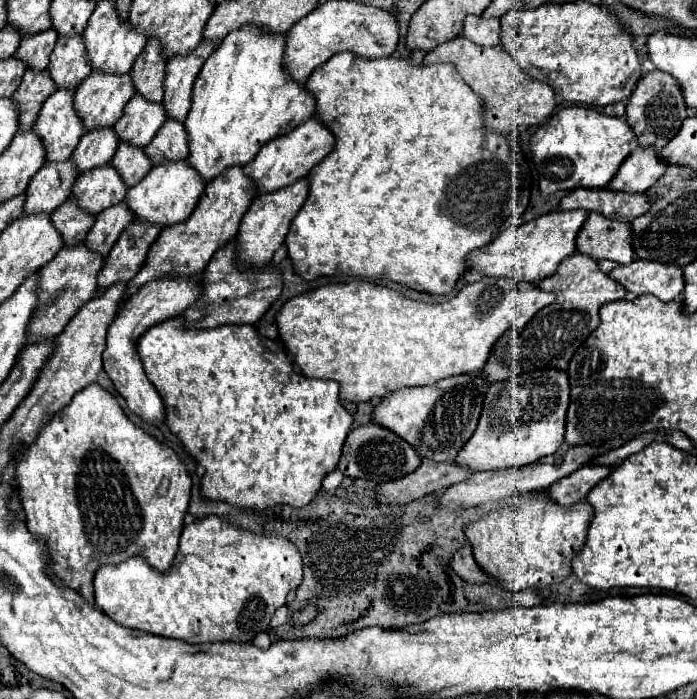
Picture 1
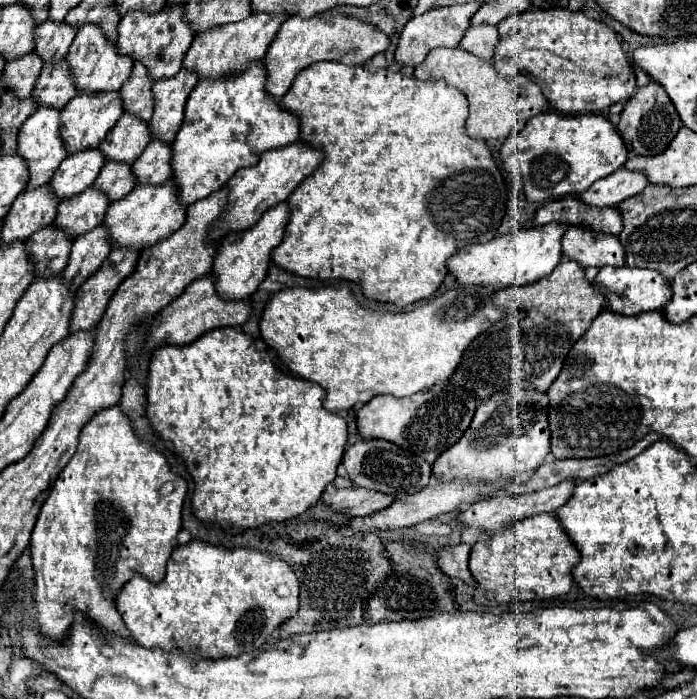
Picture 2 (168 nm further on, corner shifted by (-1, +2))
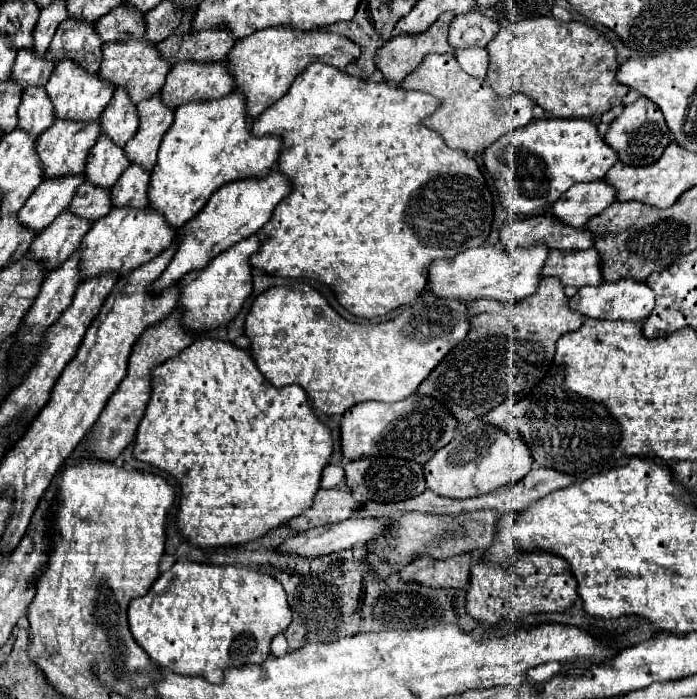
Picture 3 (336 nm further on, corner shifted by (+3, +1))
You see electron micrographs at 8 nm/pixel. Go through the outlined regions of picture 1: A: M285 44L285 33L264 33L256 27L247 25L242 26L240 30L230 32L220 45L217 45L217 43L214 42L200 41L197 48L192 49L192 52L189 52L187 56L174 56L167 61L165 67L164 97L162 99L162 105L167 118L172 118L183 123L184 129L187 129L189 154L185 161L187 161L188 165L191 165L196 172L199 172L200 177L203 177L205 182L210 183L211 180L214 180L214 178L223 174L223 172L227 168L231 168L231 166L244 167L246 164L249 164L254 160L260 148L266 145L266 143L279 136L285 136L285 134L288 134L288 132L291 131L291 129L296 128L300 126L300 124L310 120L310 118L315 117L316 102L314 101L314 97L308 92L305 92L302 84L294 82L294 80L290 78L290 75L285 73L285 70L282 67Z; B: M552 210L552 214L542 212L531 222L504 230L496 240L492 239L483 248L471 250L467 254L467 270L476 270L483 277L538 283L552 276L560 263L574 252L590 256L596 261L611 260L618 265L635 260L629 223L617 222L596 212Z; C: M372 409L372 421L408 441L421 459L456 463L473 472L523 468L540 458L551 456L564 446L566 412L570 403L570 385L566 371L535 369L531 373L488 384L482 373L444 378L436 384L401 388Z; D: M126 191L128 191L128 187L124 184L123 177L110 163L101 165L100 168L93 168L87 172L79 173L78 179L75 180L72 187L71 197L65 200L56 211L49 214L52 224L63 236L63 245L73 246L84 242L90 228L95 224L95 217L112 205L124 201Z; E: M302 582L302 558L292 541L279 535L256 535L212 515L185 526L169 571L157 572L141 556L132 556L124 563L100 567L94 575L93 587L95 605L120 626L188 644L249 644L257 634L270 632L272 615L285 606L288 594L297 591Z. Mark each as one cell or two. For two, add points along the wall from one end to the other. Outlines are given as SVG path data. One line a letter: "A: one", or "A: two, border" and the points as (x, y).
A: two, border (217, 45), (216, 49), (205, 60), (193, 81), (190, 106), (187, 116), (182, 122)
B: two, border (588, 213), (580, 224), (575, 236), (576, 251)
C: two, border (489, 385), (484, 395), (476, 427), (470, 438), (452, 460), (453, 462)
D: two, border (71, 197), (75, 199), (80, 208), (84, 208), (94, 217)
E: one

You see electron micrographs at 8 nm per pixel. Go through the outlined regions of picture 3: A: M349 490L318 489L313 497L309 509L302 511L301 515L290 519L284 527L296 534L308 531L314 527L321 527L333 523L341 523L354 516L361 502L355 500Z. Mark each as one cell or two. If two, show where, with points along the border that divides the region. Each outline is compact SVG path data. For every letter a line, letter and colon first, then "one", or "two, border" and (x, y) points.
A: one

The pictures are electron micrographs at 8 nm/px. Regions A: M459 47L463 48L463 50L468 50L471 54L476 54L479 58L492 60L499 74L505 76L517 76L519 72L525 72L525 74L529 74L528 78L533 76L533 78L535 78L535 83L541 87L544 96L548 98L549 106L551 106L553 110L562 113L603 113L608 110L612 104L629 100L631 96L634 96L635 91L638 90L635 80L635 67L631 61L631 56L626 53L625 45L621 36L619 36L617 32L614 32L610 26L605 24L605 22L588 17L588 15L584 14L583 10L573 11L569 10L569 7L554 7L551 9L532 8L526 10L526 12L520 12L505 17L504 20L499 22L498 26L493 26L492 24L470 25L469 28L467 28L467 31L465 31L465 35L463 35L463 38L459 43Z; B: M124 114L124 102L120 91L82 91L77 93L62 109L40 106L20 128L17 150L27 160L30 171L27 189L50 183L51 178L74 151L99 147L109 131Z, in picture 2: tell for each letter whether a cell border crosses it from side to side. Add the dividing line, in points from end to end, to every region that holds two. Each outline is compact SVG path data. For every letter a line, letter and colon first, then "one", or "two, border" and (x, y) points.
A: two, border (497, 26), (498, 39), (492, 59)
B: two, border (61, 109), (60, 124), (68, 153)

